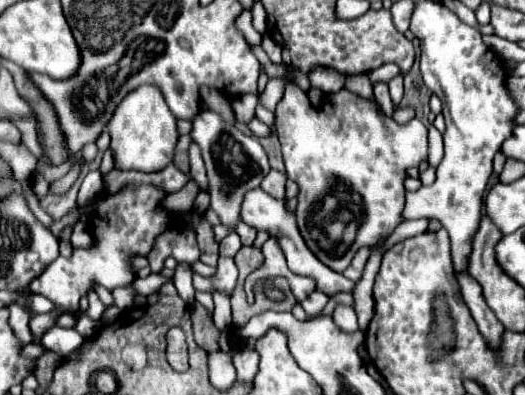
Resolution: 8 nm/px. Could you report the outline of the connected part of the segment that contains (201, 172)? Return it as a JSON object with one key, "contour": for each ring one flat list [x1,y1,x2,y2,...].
{"contour":[[195,142,189,146,188,154,190,166,189,176,191,176,191,180,193,180,201,190,205,190,205,188,207,188,205,163,203,162,200,148]]}

